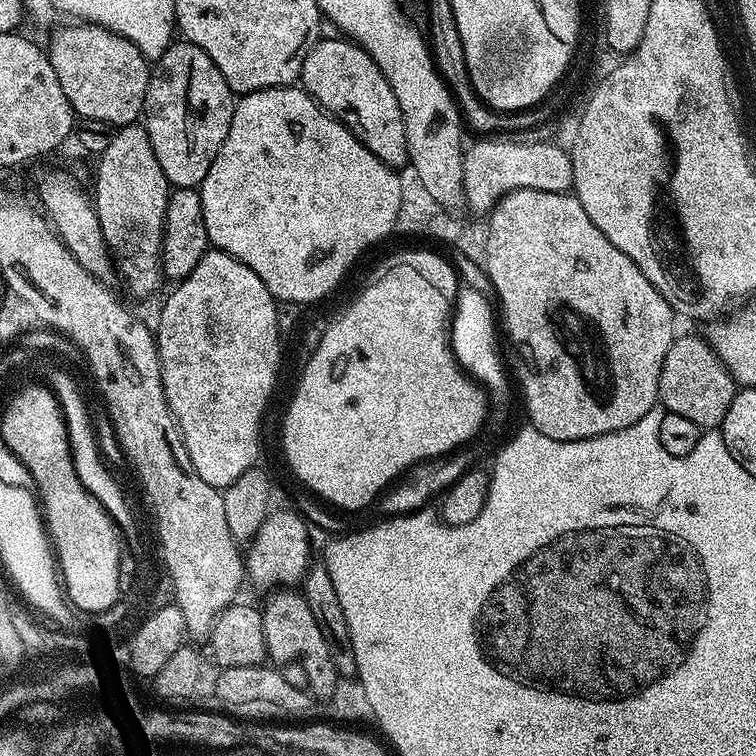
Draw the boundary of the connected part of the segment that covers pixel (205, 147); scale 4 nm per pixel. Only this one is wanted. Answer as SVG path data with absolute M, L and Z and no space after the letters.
M173 42L166 54L155 61L148 78L142 123L150 134L158 166L162 166L162 174L166 174L173 189L199 189L200 183L206 178L206 170L210 170L210 162L214 162L218 150L222 150L222 142L226 142L226 134L230 134L230 122L236 102L237 97L232 88L226 78L222 78L222 70L214 66L206 50L187 42Z

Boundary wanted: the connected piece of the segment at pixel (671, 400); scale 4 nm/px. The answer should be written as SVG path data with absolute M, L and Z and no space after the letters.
M677 335L672 341L670 350L666 350L666 362L662 362L662 374L658 378L658 400L665 412L682 414L689 422L694 422L701 430L719 429L726 418L726 410L730 410L730 402L734 402L738 385L732 375L724 369L724 363L712 351L711 344L696 336Z

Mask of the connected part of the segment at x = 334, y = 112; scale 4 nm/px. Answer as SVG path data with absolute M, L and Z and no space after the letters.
M347 38L317 39L302 62L299 83L325 112L341 120L389 168L400 170L408 164L406 126L402 110L398 106L398 98L394 98L394 90L390 90L390 82L386 82L382 70L378 70L370 54L363 52L359 44L353 44Z

